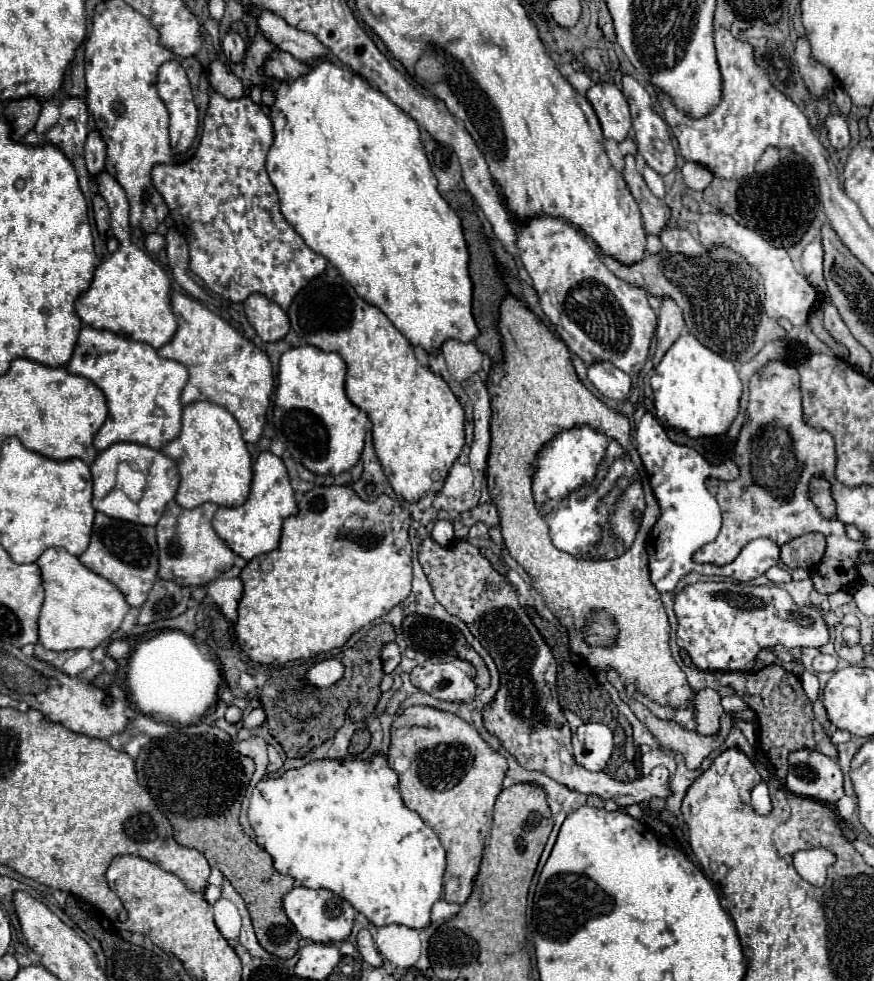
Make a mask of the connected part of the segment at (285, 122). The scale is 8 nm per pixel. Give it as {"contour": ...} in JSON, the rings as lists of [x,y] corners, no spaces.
{"contour":[[[318,58],[310,64],[310,70],[300,78],[280,82],[276,90],[276,100],[270,108],[270,120],[274,126],[274,144],[266,158],[266,172],[280,196],[280,208],[286,222],[302,236],[302,240],[314,252],[322,254],[328,262],[332,262],[340,270],[342,278],[356,290],[356,294],[364,298],[368,304],[378,306],[412,344],[422,346],[424,350],[438,350],[442,342],[448,338],[472,342],[478,336],[478,328],[472,318],[472,282],[468,276],[468,250],[462,236],[460,218],[436,190],[436,176],[424,154],[418,124],[408,114],[404,114],[396,104],[392,104],[380,90],[372,88],[358,72],[340,66],[330,58]]]}

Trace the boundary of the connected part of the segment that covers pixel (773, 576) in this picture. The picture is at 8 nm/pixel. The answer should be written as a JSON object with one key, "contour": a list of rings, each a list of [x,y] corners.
{"contour":[[[772,566],[768,572],[766,572],[766,578],[770,578],[770,582],[774,584],[784,584],[784,582],[790,582],[790,572],[786,572],[784,568],[780,566]]]}

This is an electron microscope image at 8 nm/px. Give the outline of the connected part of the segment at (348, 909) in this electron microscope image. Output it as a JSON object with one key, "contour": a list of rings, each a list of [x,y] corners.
{"contour":[[[306,886],[292,888],[284,896],[284,912],[290,918],[290,922],[294,924],[294,928],[302,934],[302,938],[312,940],[312,942],[322,942],[322,944],[346,940],[352,930],[352,922],[354,922],[354,914],[356,914],[356,910],[350,906],[350,902],[332,894],[330,890],[324,890],[324,888],[310,890]]]}

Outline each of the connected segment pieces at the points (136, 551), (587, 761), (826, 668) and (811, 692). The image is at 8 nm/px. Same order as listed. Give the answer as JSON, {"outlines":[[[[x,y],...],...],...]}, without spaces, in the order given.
{"outlines":[[[[96,514],[94,532],[88,550],[80,556],[80,562],[92,572],[104,576],[126,596],[130,606],[140,608],[148,592],[156,582],[158,572],[158,546],[156,546],[156,530],[152,526],[136,526],[132,522],[112,520],[104,514]]],[[[582,724],[572,734],[574,758],[590,772],[600,772],[614,748],[612,730],[604,724]]],[[[820,654],[814,658],[814,672],[834,672],[836,670],[836,658]]],[[[804,671],[799,678],[810,702],[814,703],[819,696],[820,689],[817,676],[813,672]]]]}

